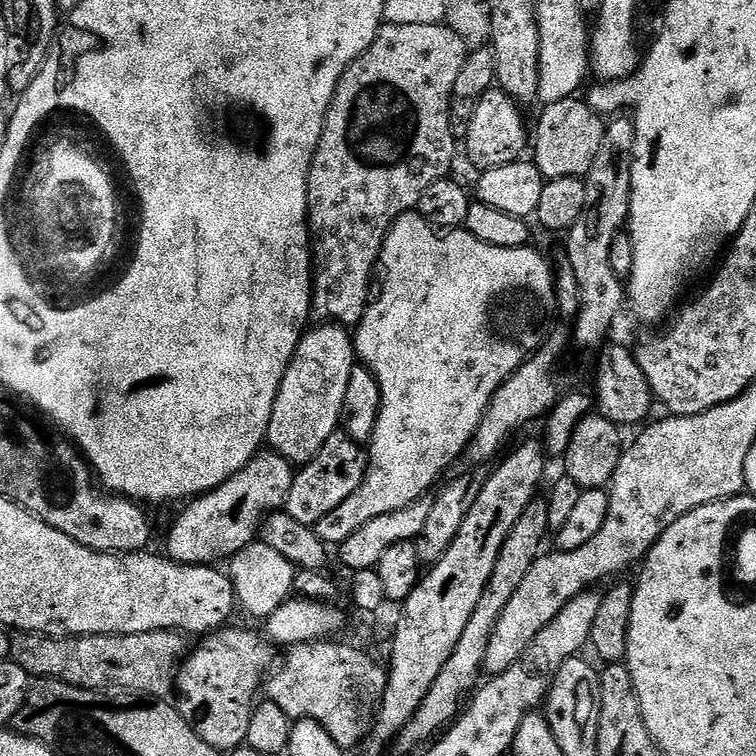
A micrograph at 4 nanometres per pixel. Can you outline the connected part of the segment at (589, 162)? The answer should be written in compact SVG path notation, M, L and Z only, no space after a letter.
M573 98L543 105L540 117L534 124L534 163L545 181L554 178L584 178L602 150L602 138L606 127L605 117L599 116L584 98Z

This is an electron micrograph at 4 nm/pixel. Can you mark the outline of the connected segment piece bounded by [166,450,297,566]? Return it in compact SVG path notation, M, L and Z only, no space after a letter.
M271 450L257 452L250 462L234 478L222 482L213 492L197 496L185 503L180 517L168 532L167 559L176 564L215 565L216 560L227 561L237 556L247 544L259 537L260 523L269 512L279 512L286 498L290 498L290 486L294 486L297 469L282 454Z

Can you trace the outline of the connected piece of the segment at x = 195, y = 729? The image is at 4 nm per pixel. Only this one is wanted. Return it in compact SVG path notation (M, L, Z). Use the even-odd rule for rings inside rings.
M225 626L220 631L201 639L197 643L200 645L183 657L174 681L175 695L180 695L178 707L182 718L186 718L186 722L192 727L192 732L198 734L202 742L210 742L210 746L214 746L221 754L231 754L234 749L241 747L247 741L252 709L258 700L256 691L259 688L261 691L262 681L273 667L273 645L261 633L260 637L258 633L251 632L248 628L232 627Z

